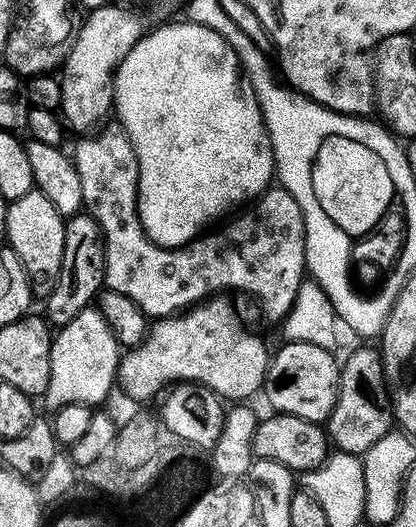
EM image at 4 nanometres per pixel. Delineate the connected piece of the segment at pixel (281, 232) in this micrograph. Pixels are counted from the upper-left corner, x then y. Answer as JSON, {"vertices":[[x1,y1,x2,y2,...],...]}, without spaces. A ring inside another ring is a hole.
{"vertices":[[101,129,101,134,93,133,91,136,84,136,80,143,76,146,76,154,74,153,74,161,76,163,76,171,78,172,78,180,82,180,82,196,84,197,84,206,89,217,97,223,100,228,100,237,103,239,104,248,104,281,103,285,107,289,114,292,122,292,122,296,130,296,130,300,134,300,134,304,138,304,140,311,149,319,170,318,174,314,181,313,213,296,223,295,224,290,241,290,244,294,257,294,260,297,260,310,264,313,264,318,268,322,279,323,285,319,290,313,295,297,298,296,300,283,305,281,306,267,304,265,304,217,302,216,302,208,298,208,298,200,294,200,294,196,290,196,290,192,283,186,276,184,264,191,260,195,262,199,262,216,260,218,248,218,243,212,235,215,236,222,232,222,220,234,220,242,216,242,212,246,212,254,206,247,200,243,200,240,193,241,187,246,177,246,169,248,167,246,159,246,158,243,150,241,144,229,140,226,140,217,136,214,136,182,140,179,140,169,138,168,138,160,136,153,132,147,132,141,128,139,123,129,116,130]]}

